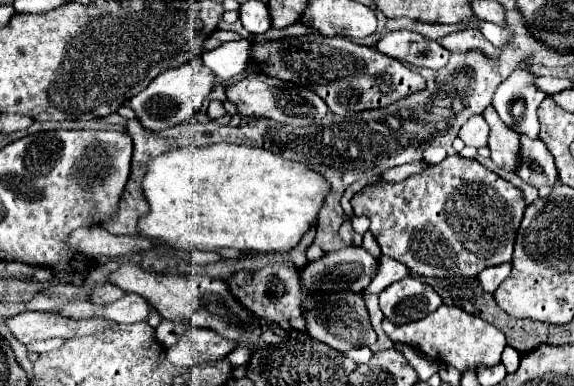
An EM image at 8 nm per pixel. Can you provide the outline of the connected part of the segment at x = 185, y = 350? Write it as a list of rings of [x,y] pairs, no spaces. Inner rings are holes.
[[[191,329],[187,335],[181,337],[181,341],[177,345],[167,349],[167,359],[179,367],[197,367],[197,365],[225,357],[231,349],[235,349],[235,341],[225,341],[223,337],[217,337],[217,333],[213,333],[209,329]]]

